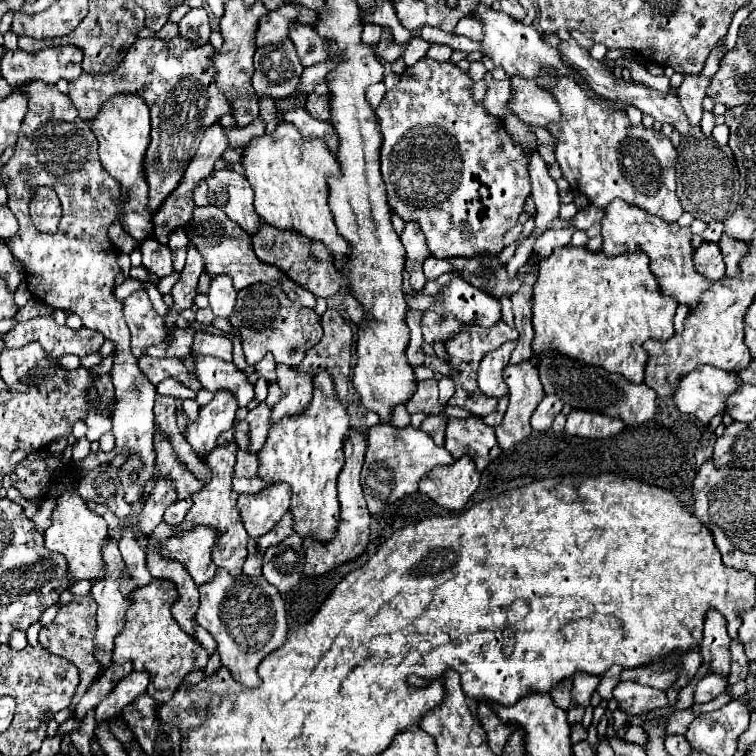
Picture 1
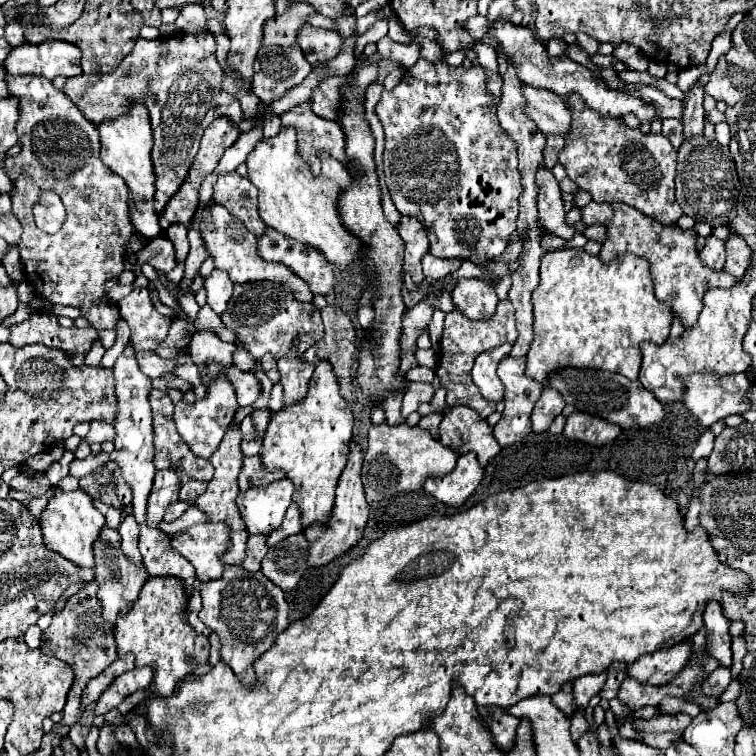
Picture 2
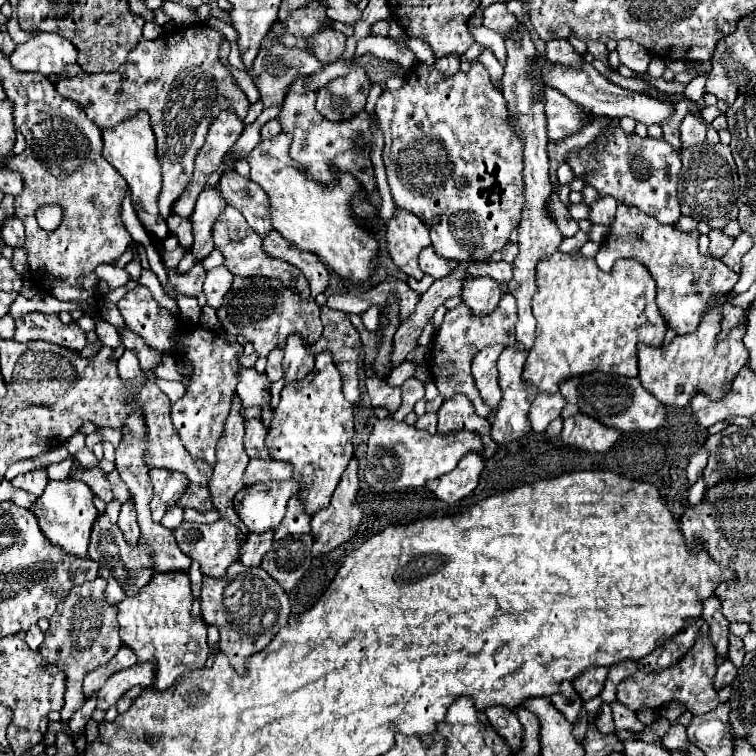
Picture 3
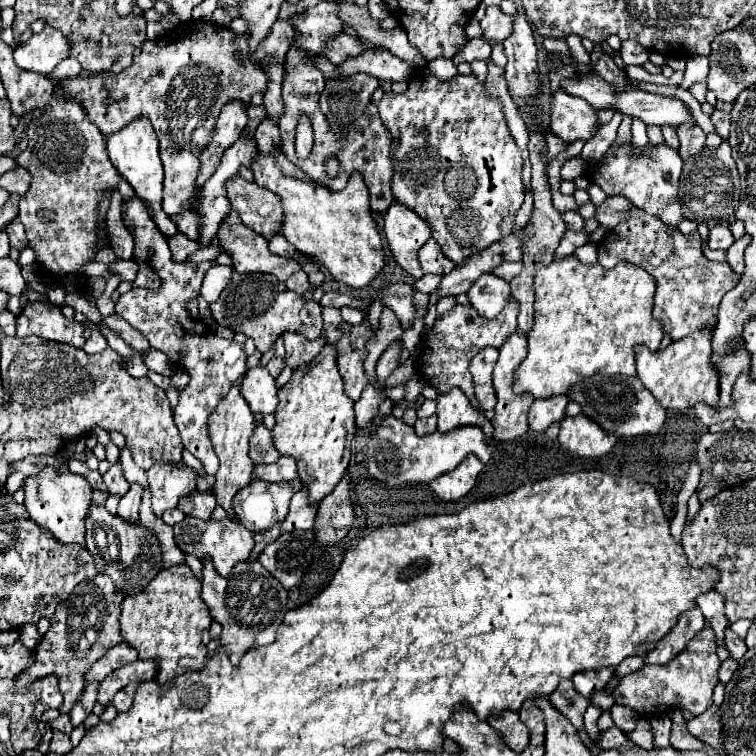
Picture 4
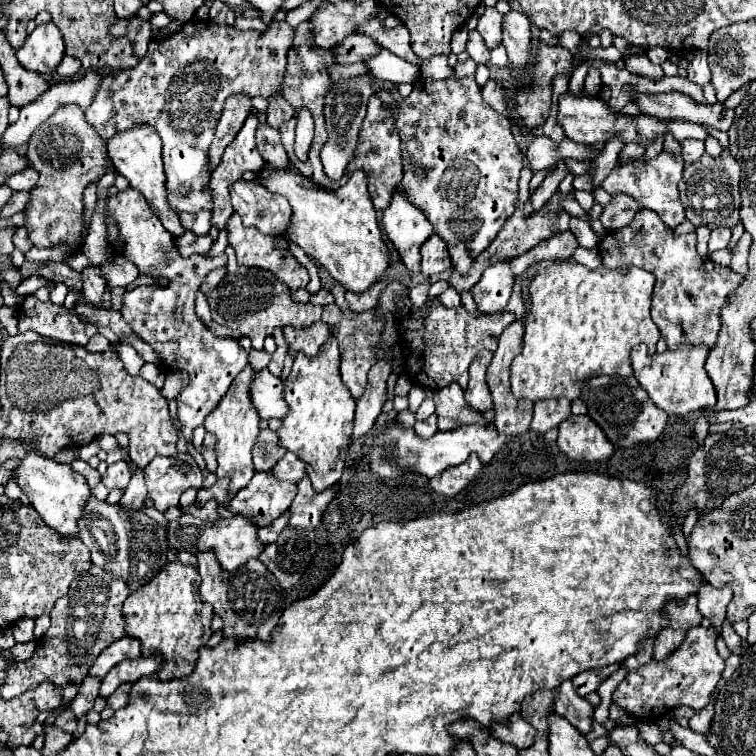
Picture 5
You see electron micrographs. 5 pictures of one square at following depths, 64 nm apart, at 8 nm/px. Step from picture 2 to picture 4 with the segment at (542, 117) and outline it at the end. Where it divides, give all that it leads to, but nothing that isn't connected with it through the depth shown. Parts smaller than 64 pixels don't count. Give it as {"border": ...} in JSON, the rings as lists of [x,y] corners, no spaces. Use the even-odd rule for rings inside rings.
{"border":[[[558,90],[552,96],[550,126],[554,134],[566,142],[576,142],[576,140],[588,142],[602,128],[596,108],[588,106],[586,100],[568,96],[568,92],[564,90]]]}

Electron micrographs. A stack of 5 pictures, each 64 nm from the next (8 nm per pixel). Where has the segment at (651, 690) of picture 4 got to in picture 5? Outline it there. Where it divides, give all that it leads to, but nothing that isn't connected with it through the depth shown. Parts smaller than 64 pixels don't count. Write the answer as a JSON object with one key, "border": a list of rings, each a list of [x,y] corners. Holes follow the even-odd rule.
{"border":[[[712,626],[690,628],[688,636],[680,644],[680,648],[676,648],[676,652],[660,662],[650,660],[648,664],[642,664],[636,670],[628,672],[626,678],[616,686],[612,702],[632,714],[636,720],[648,722],[666,716],[676,706],[690,706],[694,710],[704,708],[724,670],[724,660],[716,652],[716,638],[718,634]]]}

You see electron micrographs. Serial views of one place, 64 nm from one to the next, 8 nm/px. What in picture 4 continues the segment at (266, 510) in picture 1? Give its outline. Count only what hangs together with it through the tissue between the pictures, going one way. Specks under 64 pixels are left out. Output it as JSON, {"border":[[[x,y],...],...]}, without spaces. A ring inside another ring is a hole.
{"border":[[[254,478],[232,500],[238,520],[252,532],[272,528],[288,514],[290,498],[302,488],[300,480],[290,482],[264,482]]]}

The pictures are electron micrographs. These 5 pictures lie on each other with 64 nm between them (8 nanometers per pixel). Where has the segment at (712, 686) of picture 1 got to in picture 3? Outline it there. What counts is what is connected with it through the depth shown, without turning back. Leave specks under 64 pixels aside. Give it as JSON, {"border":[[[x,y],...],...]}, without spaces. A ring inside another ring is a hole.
{"border":[[[724,660],[720,666],[718,666],[718,672],[716,672],[716,678],[714,678],[714,688],[720,690],[722,686],[728,686],[734,676],[736,676],[736,666],[730,662],[730,660]]]}

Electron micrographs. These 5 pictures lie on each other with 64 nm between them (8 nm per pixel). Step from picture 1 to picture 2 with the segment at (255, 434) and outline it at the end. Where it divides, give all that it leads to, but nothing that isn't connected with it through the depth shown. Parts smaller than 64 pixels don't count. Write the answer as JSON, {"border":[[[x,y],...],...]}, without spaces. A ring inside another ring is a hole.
{"border":[[[260,408],[260,410],[256,410],[256,412],[252,414],[252,420],[254,420],[254,426],[256,426],[258,434],[264,436],[266,426],[268,426],[268,420],[270,420],[270,412],[268,412],[266,408]]]}

